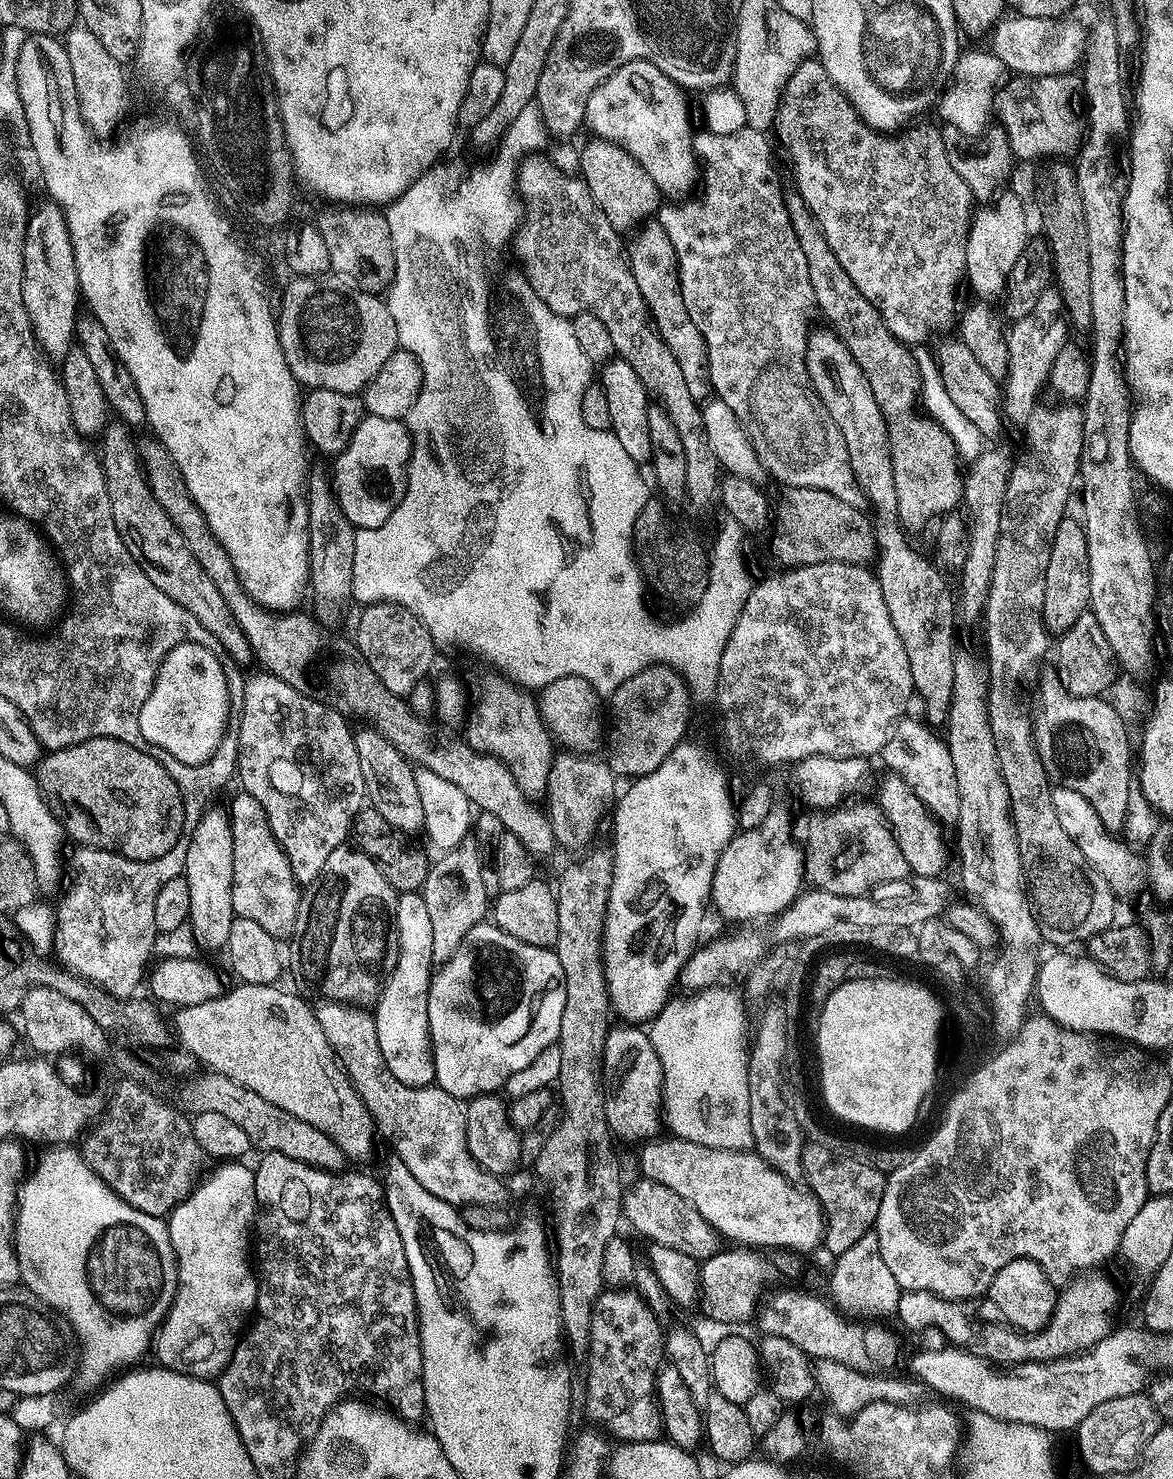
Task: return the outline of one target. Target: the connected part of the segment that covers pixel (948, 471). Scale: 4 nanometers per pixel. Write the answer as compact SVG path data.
M929 423L929 428L904 428L895 433L892 442L892 465L894 466L894 490L898 490L898 518L909 534L923 533L926 522L941 519L961 507L964 498L964 476L956 447L946 430L939 424Z

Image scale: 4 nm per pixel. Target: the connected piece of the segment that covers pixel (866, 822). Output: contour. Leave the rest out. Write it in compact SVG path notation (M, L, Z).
M872 802L850 803L811 813L802 843L804 878L813 889L822 892L862 896L879 884L907 877L909 870L879 807Z

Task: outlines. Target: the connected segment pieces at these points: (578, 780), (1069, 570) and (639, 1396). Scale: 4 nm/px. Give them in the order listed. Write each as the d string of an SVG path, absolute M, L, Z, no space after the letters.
M560 750L553 755L546 793L546 811L556 835L557 845L584 844L595 834L612 795L613 800L617 795L616 784L617 776L610 770L607 759L599 755L569 750Z
M1065 516L1058 524L1054 543L1050 550L1049 565L1046 566L1045 617L1052 620L1059 631L1074 624L1089 607L1090 572L1089 551L1086 549L1086 536L1083 523L1076 517Z
M604 1290L597 1298L596 1308L593 1310L593 1324L591 1330L591 1347L588 1358L588 1412L596 1420L603 1420L606 1427L618 1436L619 1441L646 1442L647 1440L658 1440L662 1436L662 1425L660 1422L660 1405L656 1403L656 1373L662 1363L662 1357L666 1352L666 1336L660 1333L660 1318L652 1311L652 1307L646 1303L639 1292L635 1290Z

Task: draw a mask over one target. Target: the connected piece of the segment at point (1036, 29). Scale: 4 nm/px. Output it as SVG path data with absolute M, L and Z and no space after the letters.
M1018 15L1003 17L991 29L989 38L989 51L1003 62L1007 71L1022 76L1057 76L1072 72L1083 59L1086 39L1083 27L1068 24L1065 19L1026 18Z

